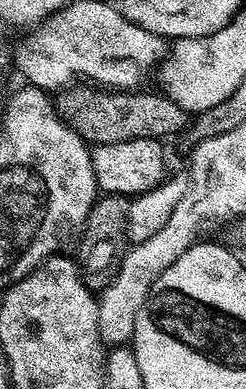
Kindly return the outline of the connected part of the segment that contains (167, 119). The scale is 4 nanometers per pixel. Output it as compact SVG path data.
M74 86L64 90L55 97L54 107L59 112L65 124L70 125L81 138L89 145L117 144L118 142L130 142L131 140L163 140L168 136L176 136L184 127L190 124L190 114L182 110L182 106L170 99L169 96L144 92L145 90L101 90L96 86Z

